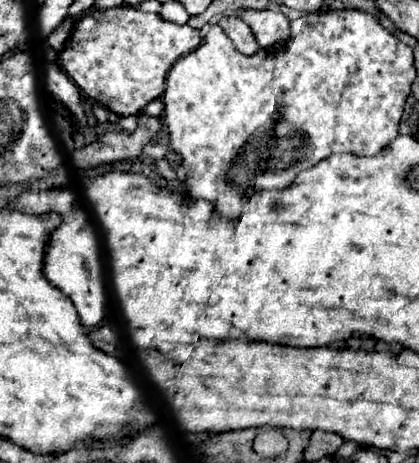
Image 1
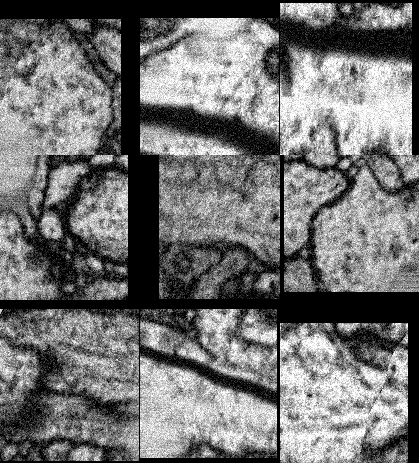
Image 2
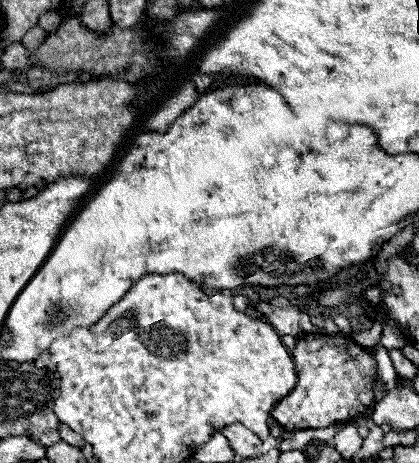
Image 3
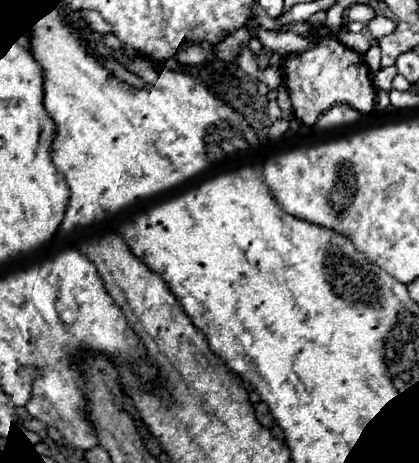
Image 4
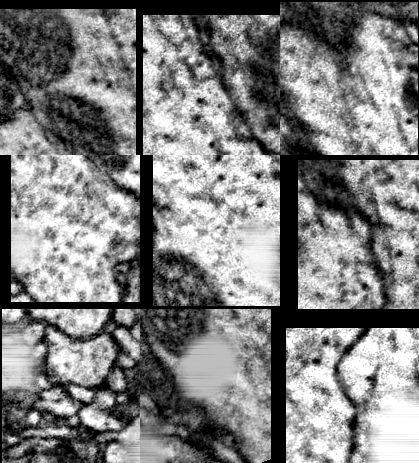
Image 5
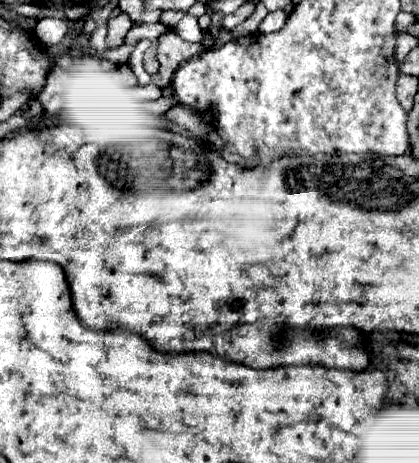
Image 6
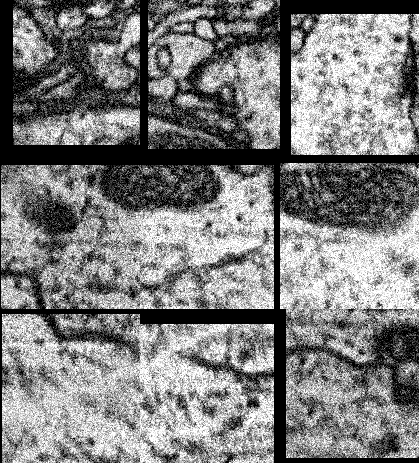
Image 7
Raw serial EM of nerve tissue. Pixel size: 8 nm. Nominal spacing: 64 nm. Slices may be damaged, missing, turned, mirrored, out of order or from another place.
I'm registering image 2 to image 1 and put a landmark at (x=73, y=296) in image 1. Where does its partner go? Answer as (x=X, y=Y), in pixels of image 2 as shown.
(x=333, y=128)

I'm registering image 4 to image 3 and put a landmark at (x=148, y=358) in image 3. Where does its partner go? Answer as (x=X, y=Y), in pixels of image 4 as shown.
(x=364, y=184)

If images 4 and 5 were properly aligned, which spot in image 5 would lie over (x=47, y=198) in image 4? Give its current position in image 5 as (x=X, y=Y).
(x=365, y=365)

